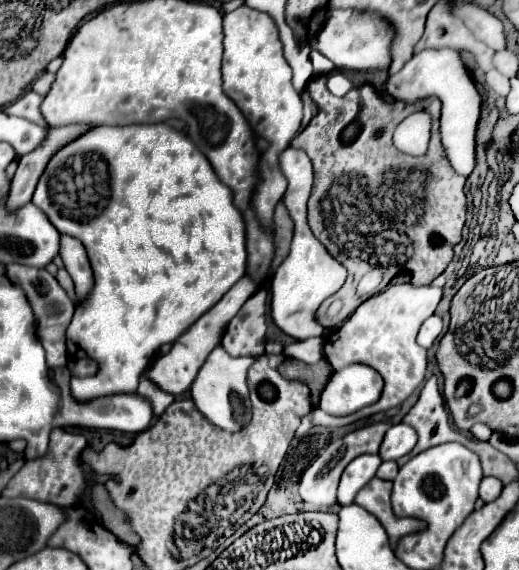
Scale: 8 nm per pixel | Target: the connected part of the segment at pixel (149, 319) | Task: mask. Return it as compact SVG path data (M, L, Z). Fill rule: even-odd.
M138 124L138 126L96 126L90 128L90 132L84 132L76 140L68 142L64 148L60 148L48 162L44 174L40 176L40 182L36 186L32 202L48 214L48 220L58 228L60 234L68 234L72 238L78 238L90 258L92 272L94 272L94 288L88 296L88 300L82 302L82 306L76 308L76 314L66 330L66 347L69 355L79 360L82 358L94 358L100 364L100 372L91 377L72 377L70 380L70 392L74 400L78 402L90 402L94 398L102 396L114 396L114 394L134 394L138 388L140 374L144 368L156 358L158 348L162 344L172 344L176 338L180 338L202 314L206 314L242 276L246 270L246 228L242 212L234 206L232 190L220 182L216 176L212 164L208 158L198 152L194 142L184 134L174 130L168 124Z

